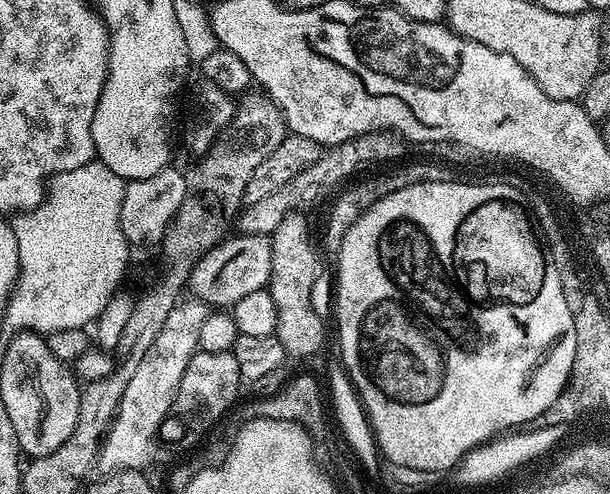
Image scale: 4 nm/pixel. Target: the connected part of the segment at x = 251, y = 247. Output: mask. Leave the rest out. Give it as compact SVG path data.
M236 234L236 237L227 237L219 241L210 251L205 252L204 256L196 265L192 267L192 273L188 276L186 285L187 291L195 299L200 300L206 305L218 308L230 308L234 302L238 302L243 295L252 294L267 285L269 275L272 273L272 263L270 262L271 241L265 236Z

